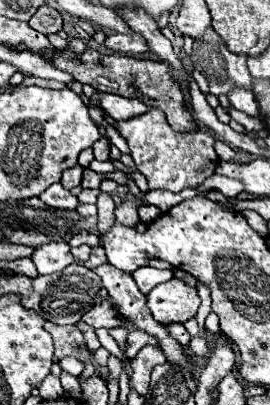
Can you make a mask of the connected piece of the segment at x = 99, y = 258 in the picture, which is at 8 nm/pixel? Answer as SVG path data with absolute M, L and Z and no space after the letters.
M95 246L95 248L91 250L91 260L89 260L89 262L81 262L81 264L89 266L89 268L95 268L95 266L107 264L107 256L105 256L105 250L103 250L101 246Z

